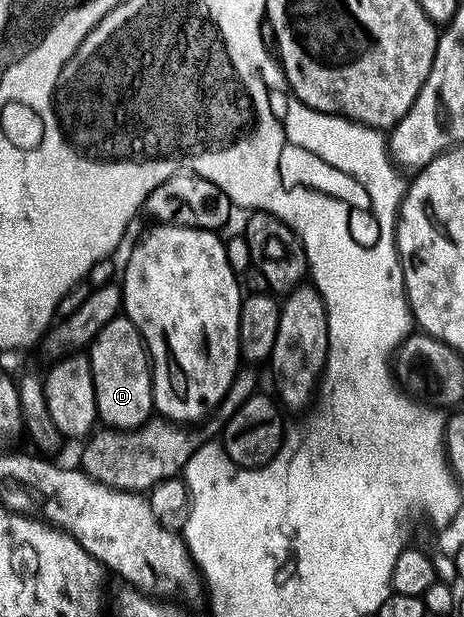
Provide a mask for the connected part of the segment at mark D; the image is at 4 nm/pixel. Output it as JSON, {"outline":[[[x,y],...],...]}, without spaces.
{"outline":[[[112,318],[95,335],[87,347],[95,384],[97,417],[106,427],[115,430],[133,430],[141,426],[154,413],[153,375],[145,349],[145,341],[129,318]]]}

